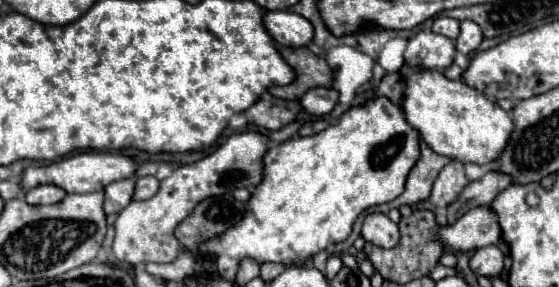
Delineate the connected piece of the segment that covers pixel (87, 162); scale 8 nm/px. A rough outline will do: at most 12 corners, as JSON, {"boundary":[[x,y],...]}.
{"boundary":[[81,152],[27,166],[21,192],[53,184],[67,194],[99,192],[131,178],[123,154]]}

